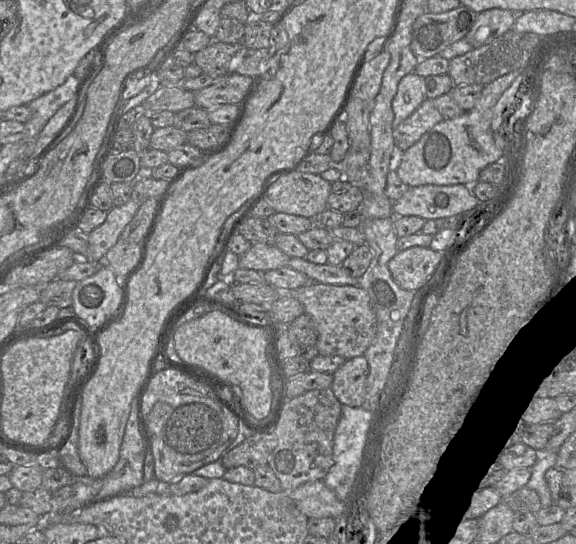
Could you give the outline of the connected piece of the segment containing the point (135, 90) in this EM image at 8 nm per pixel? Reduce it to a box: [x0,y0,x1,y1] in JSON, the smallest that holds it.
[122,66,161,112]

